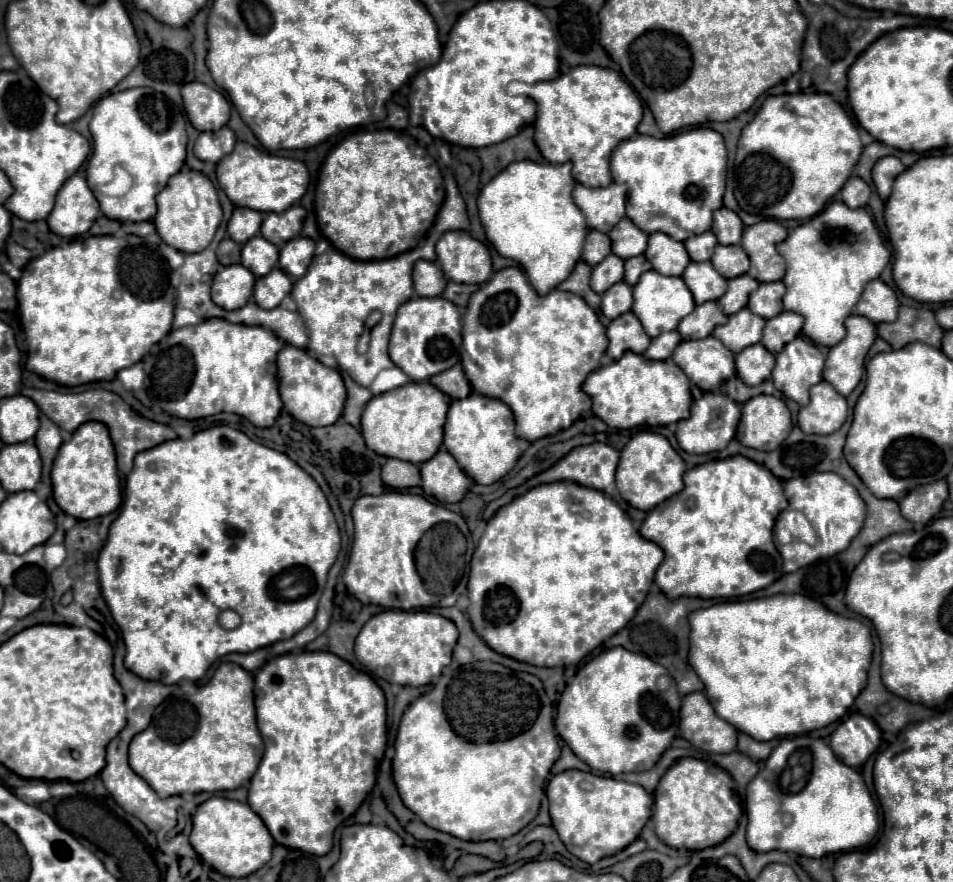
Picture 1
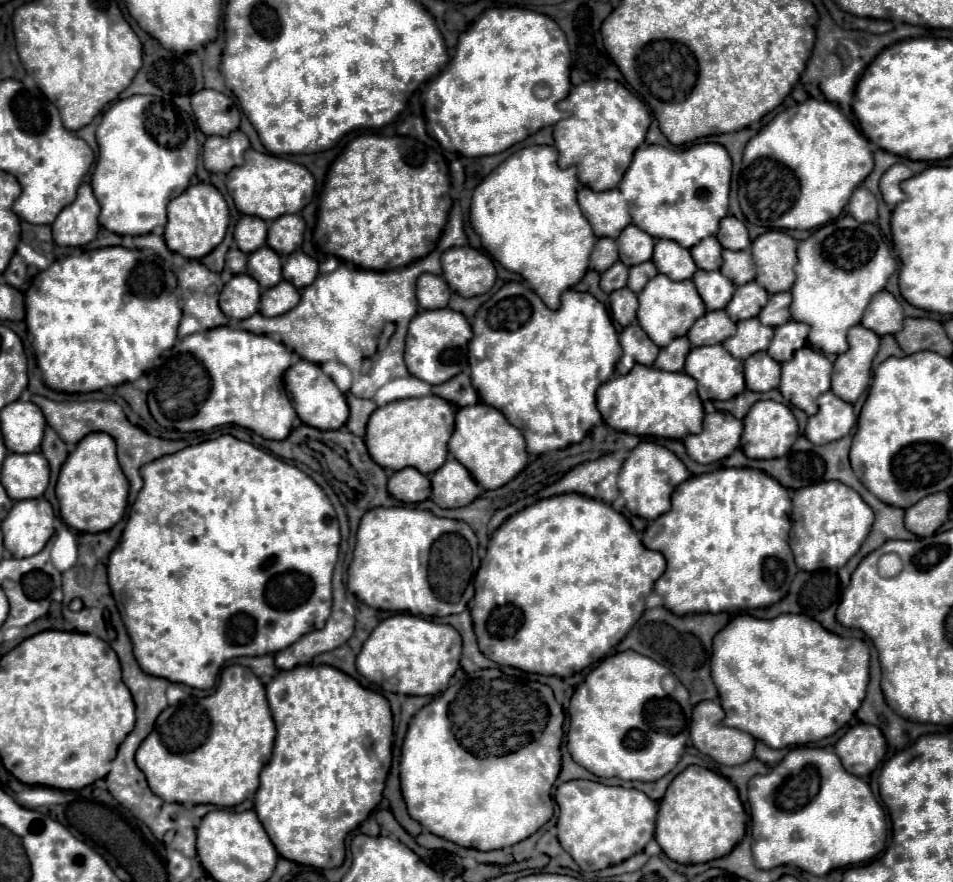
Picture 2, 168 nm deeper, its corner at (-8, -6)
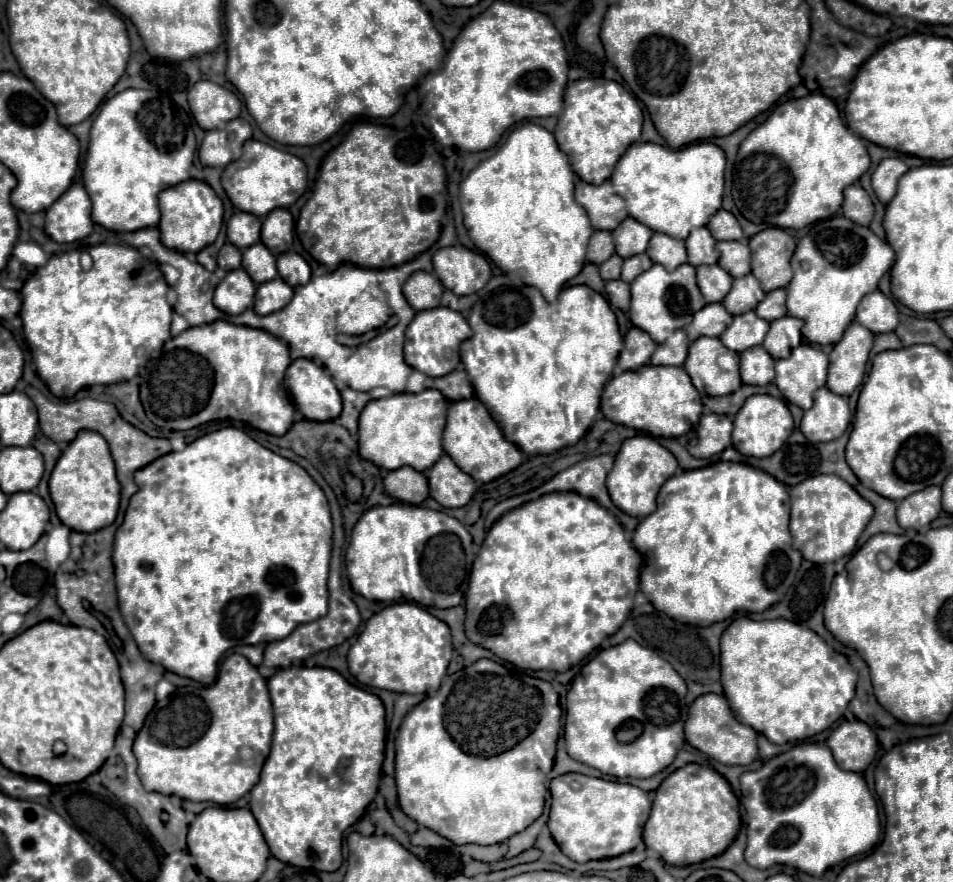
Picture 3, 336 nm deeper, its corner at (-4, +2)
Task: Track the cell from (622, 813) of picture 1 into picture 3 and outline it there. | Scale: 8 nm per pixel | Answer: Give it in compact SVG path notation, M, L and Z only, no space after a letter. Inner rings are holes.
M565 774L551 780L549 830L565 856L575 862L615 858L635 850L641 842L641 828L649 818L649 794L637 786L615 780L591 778L583 774Z

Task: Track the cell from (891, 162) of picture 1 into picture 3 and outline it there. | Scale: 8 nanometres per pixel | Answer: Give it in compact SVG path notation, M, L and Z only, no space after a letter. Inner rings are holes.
M885 158L877 170L873 172L871 176L871 184L873 184L873 190L877 194L877 198L887 204L893 196L895 196L895 190L897 190L897 182L899 178L907 172L907 164L899 158Z

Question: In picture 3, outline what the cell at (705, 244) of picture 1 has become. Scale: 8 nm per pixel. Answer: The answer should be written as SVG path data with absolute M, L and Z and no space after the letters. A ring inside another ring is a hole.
M703 226L703 228L695 228L689 238L685 240L685 248L687 248L687 262L693 266L701 266L701 264L715 264L719 260L719 252L715 248L715 240L711 236L711 232Z

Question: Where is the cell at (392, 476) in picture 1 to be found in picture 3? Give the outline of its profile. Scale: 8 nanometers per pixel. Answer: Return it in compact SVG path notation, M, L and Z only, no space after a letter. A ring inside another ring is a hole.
M403 466L385 476L385 492L391 498L407 504L421 504L429 496L429 486L425 474Z

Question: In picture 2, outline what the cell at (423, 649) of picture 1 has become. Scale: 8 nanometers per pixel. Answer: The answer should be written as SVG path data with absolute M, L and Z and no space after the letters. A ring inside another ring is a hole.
M413 614L385 618L367 638L359 656L357 670L387 692L409 696L439 694L459 668L461 634L449 624L437 624Z

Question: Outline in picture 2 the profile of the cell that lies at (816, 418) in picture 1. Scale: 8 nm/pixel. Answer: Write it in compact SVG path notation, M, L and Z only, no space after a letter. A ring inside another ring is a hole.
M831 390L817 398L819 412L807 420L805 436L813 444L829 444L847 436L855 424L853 406Z

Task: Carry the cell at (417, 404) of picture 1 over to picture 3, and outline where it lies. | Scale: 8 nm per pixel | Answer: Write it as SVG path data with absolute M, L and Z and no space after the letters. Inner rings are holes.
M423 390L419 394L393 394L371 400L359 416L359 454L363 460L383 470L397 470L411 466L417 472L431 468L443 454L441 436L445 430L449 402L437 390Z

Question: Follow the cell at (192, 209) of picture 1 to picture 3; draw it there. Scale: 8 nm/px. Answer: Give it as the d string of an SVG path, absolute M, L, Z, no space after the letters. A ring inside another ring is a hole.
M187 180L185 184L177 184L177 188L167 188L165 192L161 192L159 208L161 242L167 248L179 252L199 252L205 246L213 244L223 224L223 204L213 188L201 180Z

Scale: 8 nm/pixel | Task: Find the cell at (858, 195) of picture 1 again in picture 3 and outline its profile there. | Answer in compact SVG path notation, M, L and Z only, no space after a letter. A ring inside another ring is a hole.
M851 184L849 188L845 188L845 202L841 214L855 224L869 226L869 222L873 220L873 202L869 194L861 188L861 184Z

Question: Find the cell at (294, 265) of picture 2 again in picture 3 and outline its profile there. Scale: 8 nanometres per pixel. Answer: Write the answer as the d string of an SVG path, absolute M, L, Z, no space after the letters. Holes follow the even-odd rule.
M285 252L277 258L277 272L289 286L303 286L311 278L309 264L295 252Z

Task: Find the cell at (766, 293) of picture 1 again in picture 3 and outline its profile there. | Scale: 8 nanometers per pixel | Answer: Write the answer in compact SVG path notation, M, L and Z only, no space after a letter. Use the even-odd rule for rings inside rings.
M783 288L773 290L773 292L769 292L769 294L765 296L765 300L755 308L755 312L757 312L757 316L761 316L763 320L773 322L773 320L777 320L777 318L781 318L781 316L787 314L785 300L787 300L787 296L785 296L785 290L783 290Z

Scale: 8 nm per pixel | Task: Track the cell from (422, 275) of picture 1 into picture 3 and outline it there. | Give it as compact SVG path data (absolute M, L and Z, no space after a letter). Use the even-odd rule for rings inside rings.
M415 272L403 286L403 296L415 312L437 308L441 304L441 282L429 272Z

